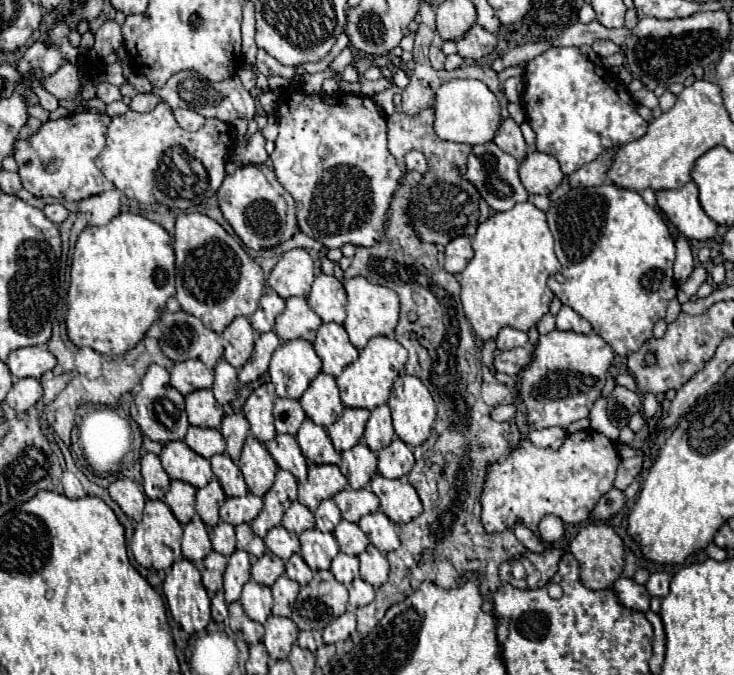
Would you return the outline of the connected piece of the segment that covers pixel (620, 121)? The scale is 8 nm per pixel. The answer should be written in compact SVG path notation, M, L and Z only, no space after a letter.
M550 48L544 54L532 58L524 70L526 88L522 94L522 108L526 118L536 132L536 150L550 154L558 160L562 172L570 176L576 168L592 162L610 146L628 144L640 136L644 136L648 122L638 116L636 104L626 90L626 86L614 78L614 74L606 68L592 64L582 56L578 48Z

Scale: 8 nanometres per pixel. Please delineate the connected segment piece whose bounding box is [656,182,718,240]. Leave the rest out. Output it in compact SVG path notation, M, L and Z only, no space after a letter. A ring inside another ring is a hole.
M688 182L678 190L660 190L656 192L656 200L686 238L708 240L716 234L718 224L700 206L694 182Z

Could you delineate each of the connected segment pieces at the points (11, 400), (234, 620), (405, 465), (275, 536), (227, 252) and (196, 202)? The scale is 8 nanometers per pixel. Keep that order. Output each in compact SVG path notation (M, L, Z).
M22 378L16 380L12 390L6 396L6 404L12 406L16 412L26 412L30 410L40 398L42 398L42 386L40 380L36 378Z
M232 602L228 606L230 610L230 628L246 642L246 644L258 644L264 636L264 626L260 622L254 622L250 620L244 610L242 610L242 604L240 602Z
M394 438L390 446L378 452L378 474L382 474L384 478L404 478L412 470L412 466L412 450L400 438Z
M276 526L268 532L268 536L264 538L264 544L266 548L276 554L278 558L282 558L284 562L292 556L292 554L298 554L300 552L300 540L294 532L288 532L286 528L282 526Z
M198 212L180 214L174 230L174 252L176 298L182 310L200 318L206 328L222 334L234 318L250 318L258 308L264 290L262 268L246 254L240 240L230 236L216 220Z
M160 102L148 114L138 114L138 112L128 110L126 114L112 118L112 124L108 126L108 134L106 134L106 148L96 158L96 166L130 200L144 202L144 204L154 200L154 202L160 202L174 210L190 210L190 208L204 206L204 202L220 188L220 184L226 176L224 164L226 164L228 142L230 142L230 136L228 136L230 128L222 120L208 118L204 126L206 128L200 128L196 132L182 130L176 124L172 110L166 102Z

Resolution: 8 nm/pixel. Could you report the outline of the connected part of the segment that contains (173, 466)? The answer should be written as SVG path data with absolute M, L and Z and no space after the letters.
M180 440L168 442L160 454L160 460L162 460L162 466L164 466L166 474L170 476L170 480L188 482L194 488L202 488L214 478L210 462L206 458L198 456L196 452L192 452Z

